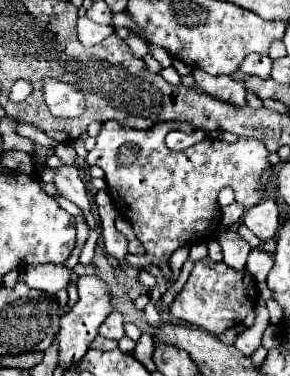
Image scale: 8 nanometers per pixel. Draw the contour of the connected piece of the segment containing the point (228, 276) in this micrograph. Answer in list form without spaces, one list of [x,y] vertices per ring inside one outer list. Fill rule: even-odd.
[[[204,257],[194,263],[188,283],[178,293],[176,301],[170,305],[174,317],[196,325],[208,333],[220,335],[224,329],[234,327],[246,319],[246,315],[258,303],[258,289],[248,271],[234,271],[224,263],[214,263],[210,257]]]

